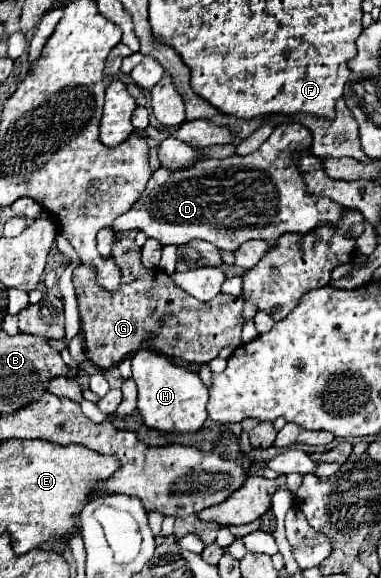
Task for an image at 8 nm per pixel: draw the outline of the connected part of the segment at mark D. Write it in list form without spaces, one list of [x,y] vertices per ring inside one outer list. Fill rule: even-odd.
[[[281,124],[273,130],[273,134],[249,156],[229,156],[223,160],[201,160],[197,166],[189,166],[189,170],[165,170],[159,168],[151,174],[145,192],[137,200],[137,204],[125,212],[117,222],[113,222],[113,230],[143,230],[149,238],[159,240],[161,244],[187,244],[193,238],[207,240],[215,244],[219,250],[237,250],[245,240],[267,240],[275,242],[285,232],[309,232],[315,226],[337,222],[341,218],[343,206],[335,204],[329,198],[311,196],[305,188],[305,182],[293,162],[295,148],[311,148],[311,132],[303,124]]]

